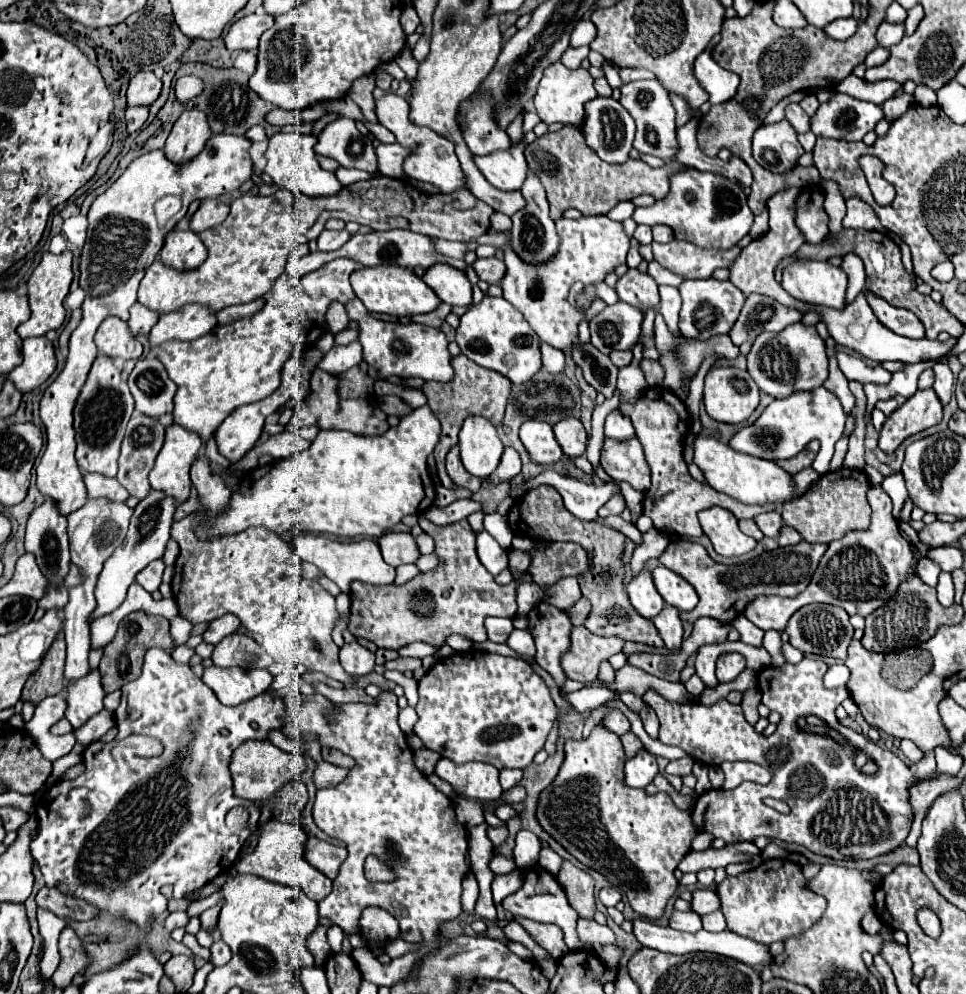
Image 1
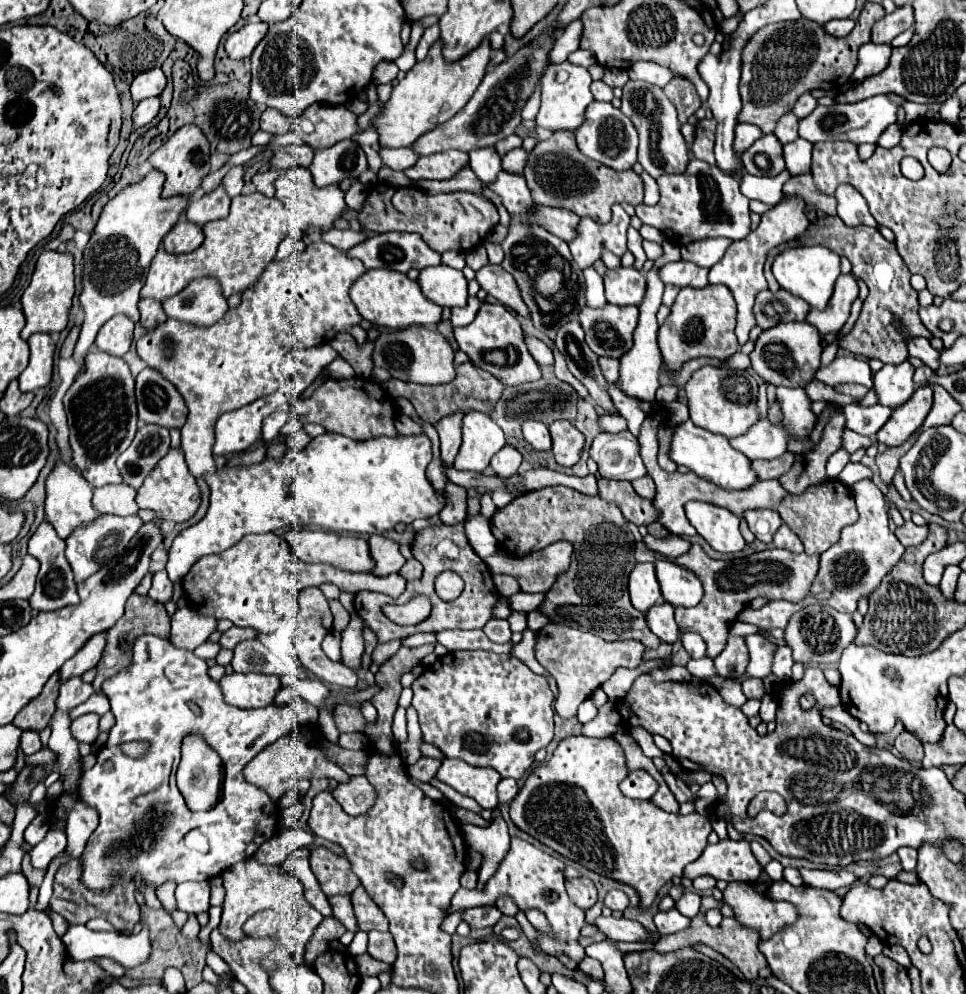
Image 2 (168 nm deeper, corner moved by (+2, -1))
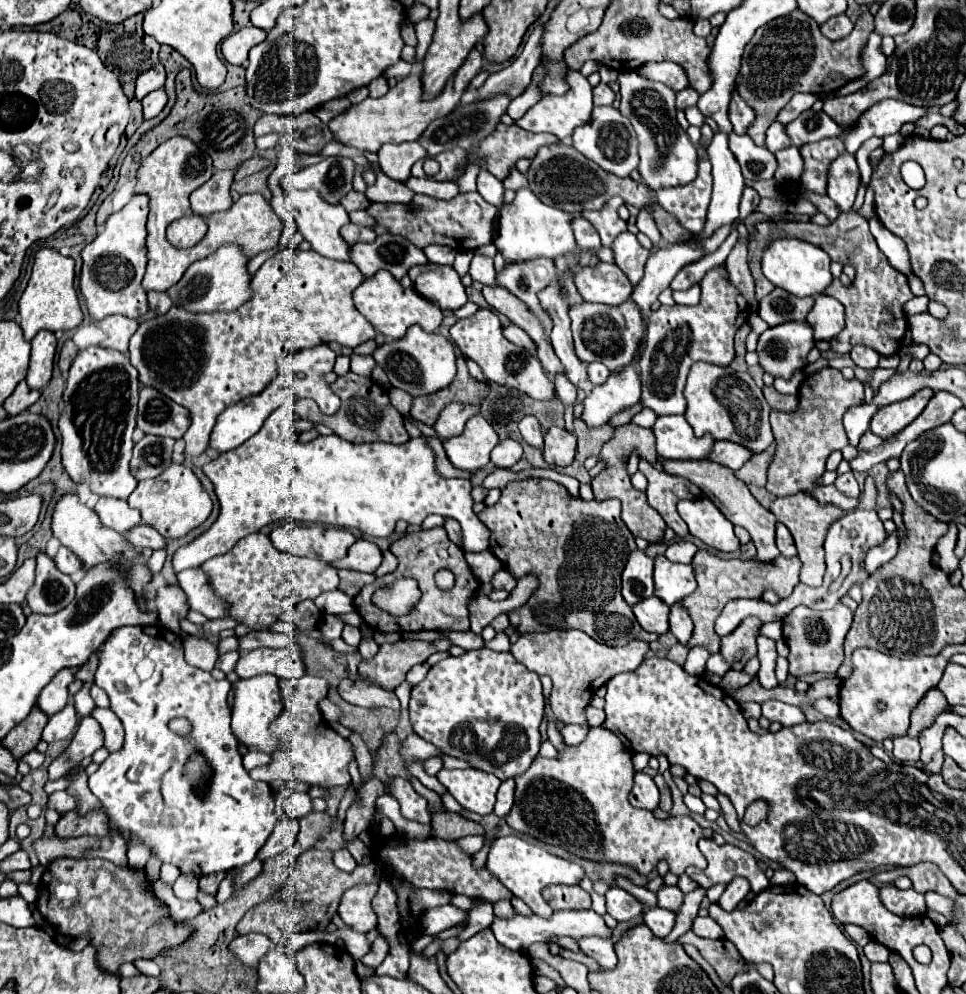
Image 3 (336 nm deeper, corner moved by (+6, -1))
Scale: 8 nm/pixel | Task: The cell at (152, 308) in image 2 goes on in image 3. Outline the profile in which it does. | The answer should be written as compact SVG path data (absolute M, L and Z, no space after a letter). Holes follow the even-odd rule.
M148 292L148 306L154 314L166 314L168 308L172 306L172 300L168 298L166 292Z

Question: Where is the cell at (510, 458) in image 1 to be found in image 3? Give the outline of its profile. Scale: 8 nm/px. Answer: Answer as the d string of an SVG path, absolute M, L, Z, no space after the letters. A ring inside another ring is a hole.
M500 440L490 454L490 460L498 468L512 468L522 458L522 446L516 440Z

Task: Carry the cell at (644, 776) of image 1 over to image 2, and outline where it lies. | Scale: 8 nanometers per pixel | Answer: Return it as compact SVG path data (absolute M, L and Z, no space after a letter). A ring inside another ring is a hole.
M644 770L630 772L628 778L620 784L620 790L632 800L650 800L658 790L658 782Z

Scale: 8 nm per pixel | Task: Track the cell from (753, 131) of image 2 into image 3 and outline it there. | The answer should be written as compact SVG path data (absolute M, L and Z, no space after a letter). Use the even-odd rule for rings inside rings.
M734 92L734 98L730 102L730 122L734 126L734 132L740 136L746 134L752 118L754 118L754 110Z

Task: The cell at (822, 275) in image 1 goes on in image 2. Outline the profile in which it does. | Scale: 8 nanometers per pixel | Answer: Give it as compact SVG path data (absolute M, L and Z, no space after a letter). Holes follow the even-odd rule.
M826 246L786 248L774 258L772 272L784 290L788 290L794 296L800 296L812 308L824 310L834 292L834 282L840 276L840 256L832 250L828 250Z

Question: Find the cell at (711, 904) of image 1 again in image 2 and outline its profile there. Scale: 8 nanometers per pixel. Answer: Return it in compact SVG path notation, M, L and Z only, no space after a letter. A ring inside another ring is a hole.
M686 890L680 900L676 900L676 910L688 918L694 918L700 910L700 894Z

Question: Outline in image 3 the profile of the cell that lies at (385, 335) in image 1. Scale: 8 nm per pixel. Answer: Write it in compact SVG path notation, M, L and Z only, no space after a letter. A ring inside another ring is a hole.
M410 326L404 338L378 346L372 356L386 372L390 384L412 396L426 396L442 390L456 376L456 354L452 342L442 334L428 334L420 326Z

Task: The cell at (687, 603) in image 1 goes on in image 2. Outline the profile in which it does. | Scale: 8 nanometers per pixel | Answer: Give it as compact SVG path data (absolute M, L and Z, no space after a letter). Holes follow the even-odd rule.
M656 560L656 576L664 600L672 606L696 606L702 600L702 582L688 568L670 560Z

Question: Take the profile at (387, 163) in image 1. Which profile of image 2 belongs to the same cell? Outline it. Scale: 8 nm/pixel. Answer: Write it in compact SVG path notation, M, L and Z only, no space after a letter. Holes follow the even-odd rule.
M542 32L534 44L518 50L512 58L506 58L500 66L492 68L480 82L474 96L468 100L468 104L456 116L452 116L450 120L442 122L434 130L420 136L414 142L414 150L420 156L444 152L450 148L462 150L462 152L472 152L478 148L490 148L498 140L514 134L514 130L522 122L522 118L520 118L522 106L530 98L544 68L548 66L548 52L552 50L554 40L556 38L550 32Z

